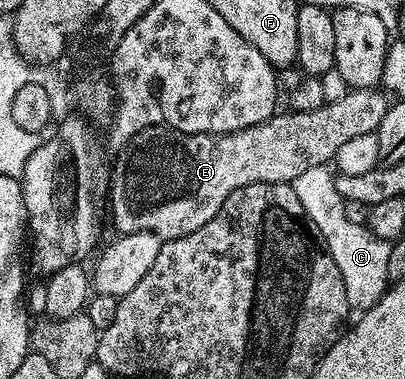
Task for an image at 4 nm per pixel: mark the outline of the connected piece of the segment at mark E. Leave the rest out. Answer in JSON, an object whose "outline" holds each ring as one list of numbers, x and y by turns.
{"outline":[[378,88,353,89,343,98,317,107,317,111,280,112,265,123,232,133,182,133,180,129,169,129,165,125,151,125,137,131,137,135,130,137,127,144,118,150,119,158,111,169,111,221,115,224,114,232,122,235,149,231,163,241,189,235,205,227,205,223,221,211,221,203,225,203,233,191,253,183,293,183,301,171,334,162,337,151,347,140,378,130,381,119,385,119,388,104,388,94]]}

